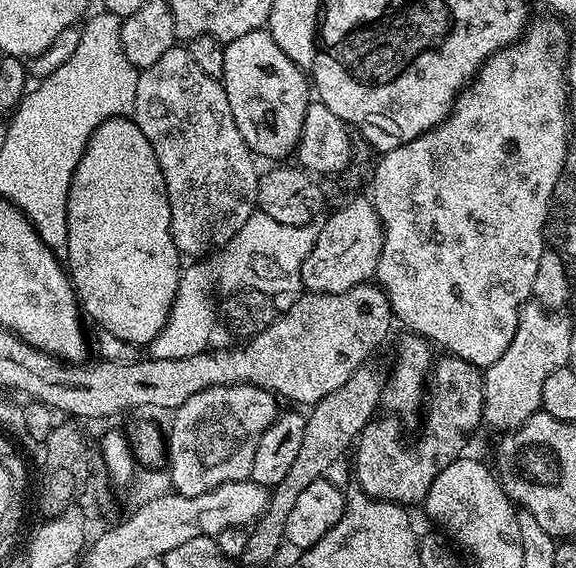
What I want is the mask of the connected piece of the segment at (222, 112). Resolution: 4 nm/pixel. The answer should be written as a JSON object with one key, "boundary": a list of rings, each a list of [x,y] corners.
{"boundary":[[[173,45],[154,61],[154,65],[140,71],[132,115],[158,157],[170,201],[170,229],[181,256],[208,257],[224,248],[257,210],[261,172],[256,171],[257,156],[252,154],[246,141],[242,141],[238,125],[234,125],[234,113],[230,113],[230,101],[226,101],[223,82],[204,73],[187,46]]]}

